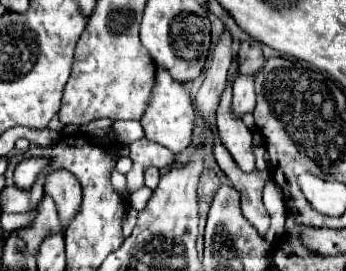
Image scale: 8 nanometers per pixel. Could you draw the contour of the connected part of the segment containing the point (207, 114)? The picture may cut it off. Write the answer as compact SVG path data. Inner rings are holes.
M226 29L216 47L214 47L214 53L204 69L204 83L198 91L198 95L194 97L194 105L198 107L202 119L204 119L204 125L210 129L216 119L216 109L218 109L218 99L226 87L226 75L228 75L228 69L232 65L232 35L230 31Z

